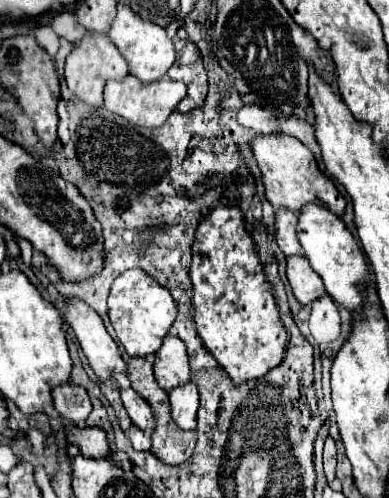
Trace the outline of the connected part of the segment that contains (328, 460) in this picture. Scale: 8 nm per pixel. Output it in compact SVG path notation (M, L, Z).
M328 436L326 438L326 446L324 446L324 472L326 472L328 482L334 480L334 468L336 468L336 444Z

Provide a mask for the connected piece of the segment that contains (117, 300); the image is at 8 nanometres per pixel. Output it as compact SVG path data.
M126 270L114 280L108 298L108 314L126 352L134 358L142 358L154 354L162 344L162 338L168 334L168 328L176 318L176 302L172 294L144 270Z

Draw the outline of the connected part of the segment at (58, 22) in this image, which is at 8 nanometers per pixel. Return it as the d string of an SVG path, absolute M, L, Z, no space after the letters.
M62 12L62 14L58 14L54 20L52 20L52 28L54 28L54 32L58 34L58 36L62 36L62 38L66 38L68 42L72 42L74 46L82 40L82 36L86 34L86 30L76 22L76 18L72 16L72 14L68 14L68 12Z

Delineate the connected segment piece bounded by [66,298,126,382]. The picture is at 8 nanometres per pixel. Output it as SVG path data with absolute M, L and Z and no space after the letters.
M76 298L66 302L66 306L66 320L72 326L82 352L86 354L96 376L102 382L110 382L114 378L114 372L126 374L126 362L122 360L116 342L106 332L102 318L90 306L78 302Z

